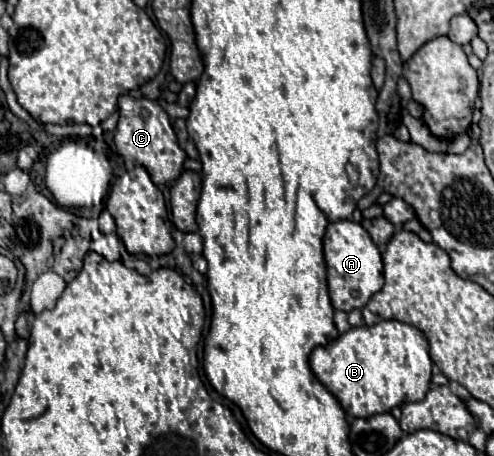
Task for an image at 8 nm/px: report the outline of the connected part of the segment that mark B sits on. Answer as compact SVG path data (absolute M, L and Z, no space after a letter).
M401 321L351 327L331 345L315 347L309 357L315 377L337 397L347 415L371 417L409 401L423 401L431 385L431 355L425 335Z

